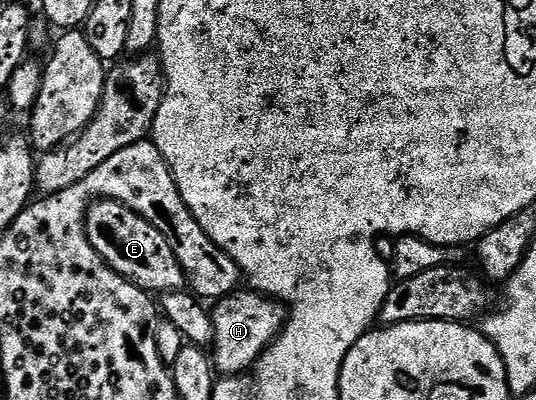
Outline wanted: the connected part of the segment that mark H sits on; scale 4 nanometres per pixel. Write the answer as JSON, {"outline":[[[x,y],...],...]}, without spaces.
{"outline":[[[239,289],[218,300],[212,308],[213,341],[211,362],[221,375],[240,376],[261,358],[262,352],[277,338],[288,319],[288,308],[270,296],[252,289]]]}

